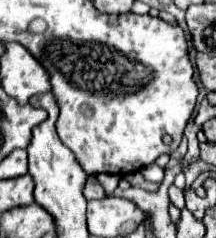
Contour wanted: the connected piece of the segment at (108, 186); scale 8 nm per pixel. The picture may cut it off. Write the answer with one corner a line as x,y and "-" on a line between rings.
99,173
96,179
104,188
105,192
110,195
118,187
120,177
117,175
112,175
108,173

